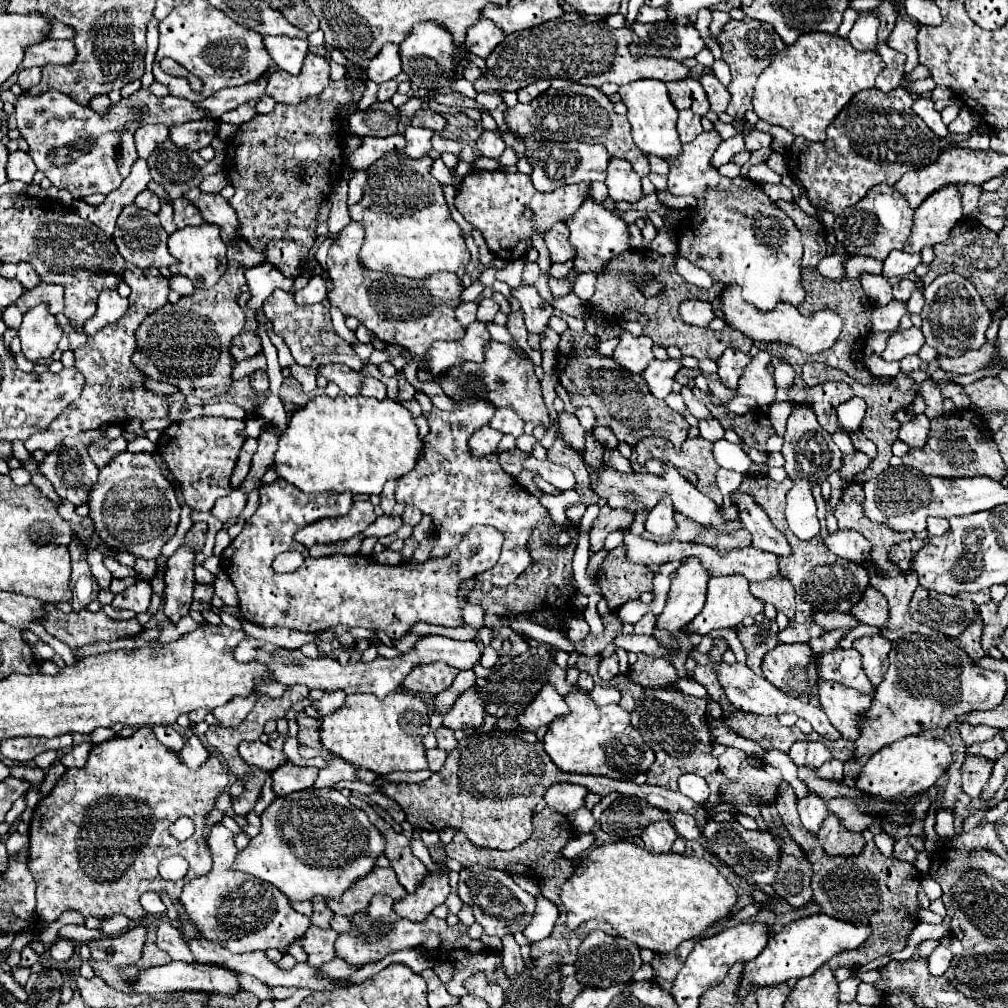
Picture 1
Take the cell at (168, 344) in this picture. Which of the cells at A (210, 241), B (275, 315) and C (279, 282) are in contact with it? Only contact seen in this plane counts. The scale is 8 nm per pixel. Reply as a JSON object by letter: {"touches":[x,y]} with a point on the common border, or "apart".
{"A":{"touches":[220,275]},"B":"apart","C":{"touches":[249,268]}}

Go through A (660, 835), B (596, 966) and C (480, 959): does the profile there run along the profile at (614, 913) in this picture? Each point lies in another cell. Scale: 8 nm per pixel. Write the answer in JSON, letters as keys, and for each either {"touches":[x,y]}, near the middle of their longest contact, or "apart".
{"A":{"touches":[655,852]},"B":{"touches":[630,941]},"C":"apart"}

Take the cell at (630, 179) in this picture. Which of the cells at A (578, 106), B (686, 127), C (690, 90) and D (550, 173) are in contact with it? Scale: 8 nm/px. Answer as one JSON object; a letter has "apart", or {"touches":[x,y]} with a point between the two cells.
{"A":{"touches":[630,164]},"B":"apart","C":"apart","D":{"touches":[606,169]}}

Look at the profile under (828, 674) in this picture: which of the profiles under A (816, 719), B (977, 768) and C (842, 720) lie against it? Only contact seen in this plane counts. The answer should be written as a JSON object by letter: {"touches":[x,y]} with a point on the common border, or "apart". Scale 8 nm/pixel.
{"A":"apart","B":"apart","C":{"touches":[848,686]}}

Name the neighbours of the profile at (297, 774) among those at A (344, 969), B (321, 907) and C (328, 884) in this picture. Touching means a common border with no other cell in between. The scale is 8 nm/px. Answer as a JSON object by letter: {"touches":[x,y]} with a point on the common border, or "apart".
{"A":"apart","B":"apart","C":{"touches":[294,791]}}

